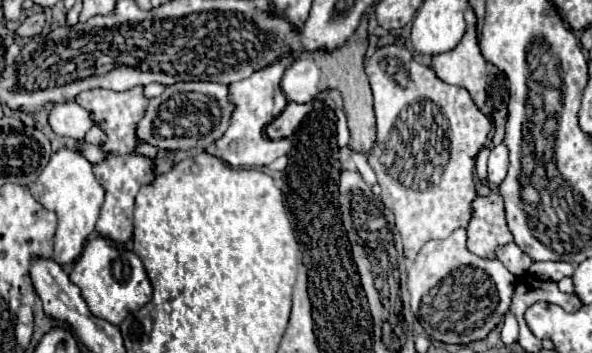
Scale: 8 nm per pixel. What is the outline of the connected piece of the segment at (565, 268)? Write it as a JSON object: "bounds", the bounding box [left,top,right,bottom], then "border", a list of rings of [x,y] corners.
{"bounds":[528,262,574,282],"border":[[[534,262],[528,268],[528,274],[540,280],[552,280],[552,282],[558,282],[564,276],[570,276],[572,272],[574,272],[574,266],[568,262]]]}

